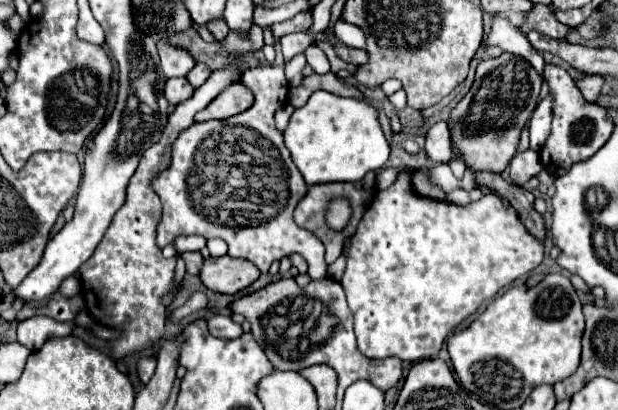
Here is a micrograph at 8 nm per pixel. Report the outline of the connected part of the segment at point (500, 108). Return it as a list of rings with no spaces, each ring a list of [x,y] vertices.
[[[501,54],[499,58],[481,60],[471,90],[451,110],[447,120],[451,128],[453,158],[461,158],[465,166],[475,172],[491,170],[501,174],[517,152],[521,130],[537,106],[541,82],[543,78],[539,72],[515,54]]]

